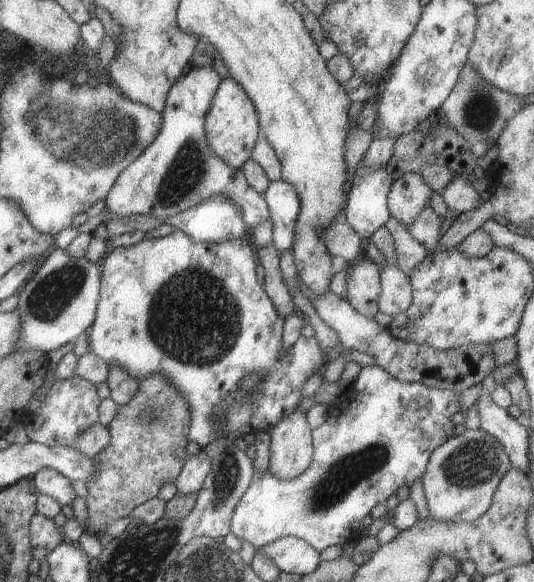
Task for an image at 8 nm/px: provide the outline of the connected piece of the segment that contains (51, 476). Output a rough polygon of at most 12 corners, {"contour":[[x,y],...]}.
{"contour":[[53,468],[31,476],[36,492],[71,505],[71,481]]}

